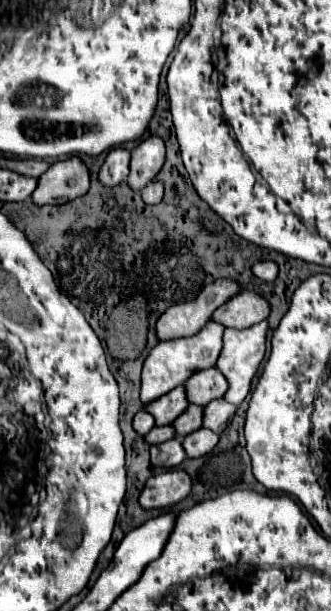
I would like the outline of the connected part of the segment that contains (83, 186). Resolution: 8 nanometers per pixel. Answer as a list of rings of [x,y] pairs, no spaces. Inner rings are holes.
[[[72,155],[64,161],[56,161],[38,179],[38,187],[32,195],[36,205],[58,205],[82,197],[90,189],[90,169],[86,163]]]

